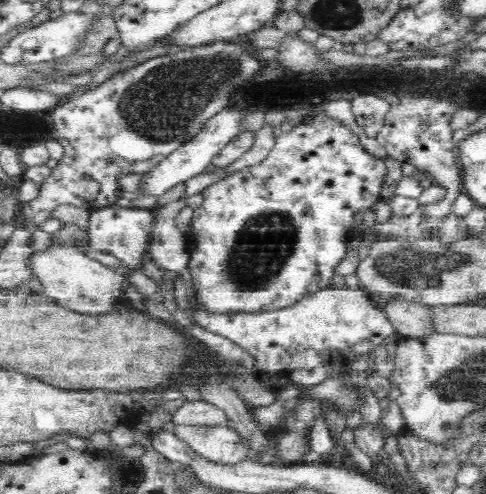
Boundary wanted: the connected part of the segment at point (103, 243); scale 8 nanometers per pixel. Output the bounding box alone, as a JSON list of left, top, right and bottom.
[87,204,153,271]

